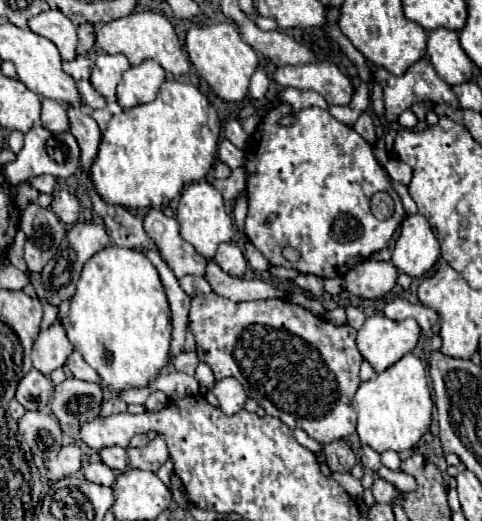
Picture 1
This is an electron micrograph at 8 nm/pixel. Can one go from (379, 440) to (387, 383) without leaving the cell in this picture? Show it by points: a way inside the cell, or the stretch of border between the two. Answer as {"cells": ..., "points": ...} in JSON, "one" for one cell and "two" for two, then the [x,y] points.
{"cells":"one","points":[[390,417]]}

